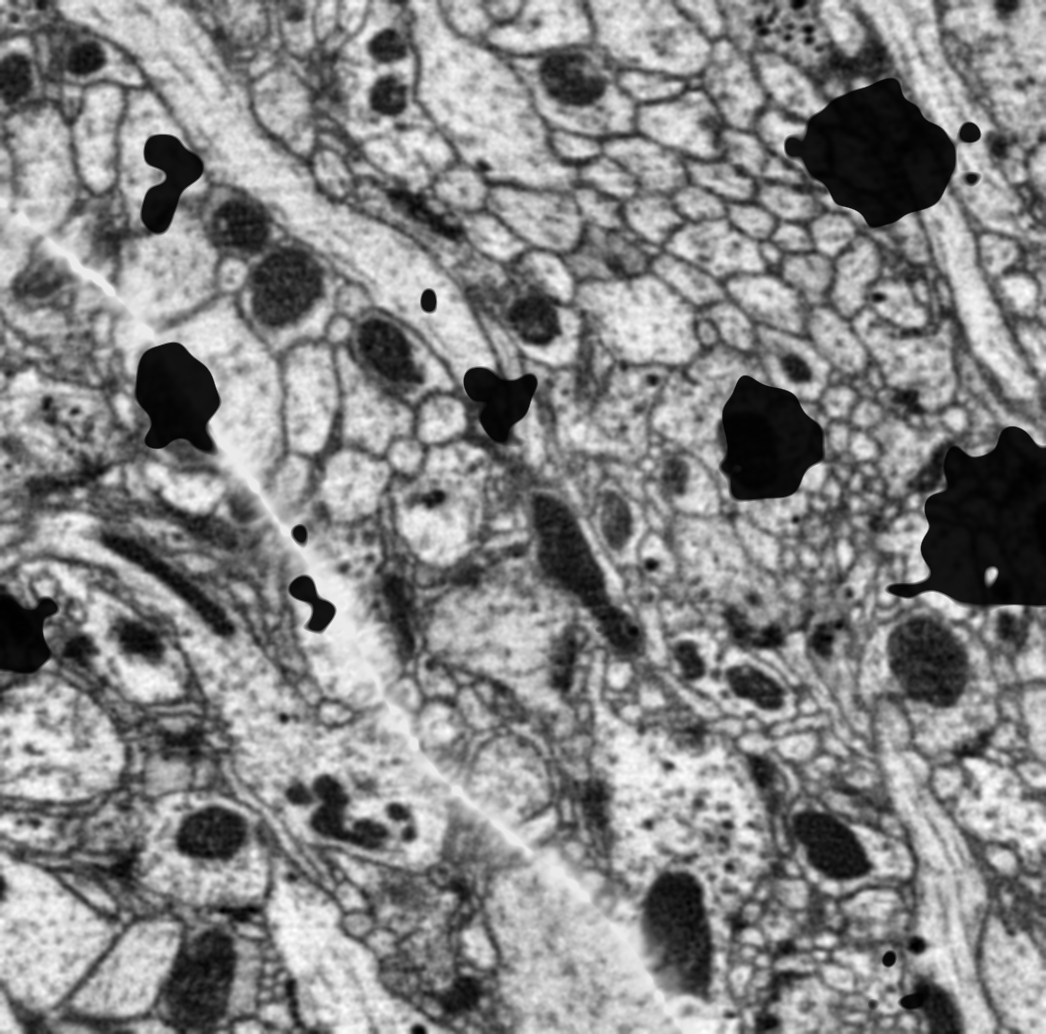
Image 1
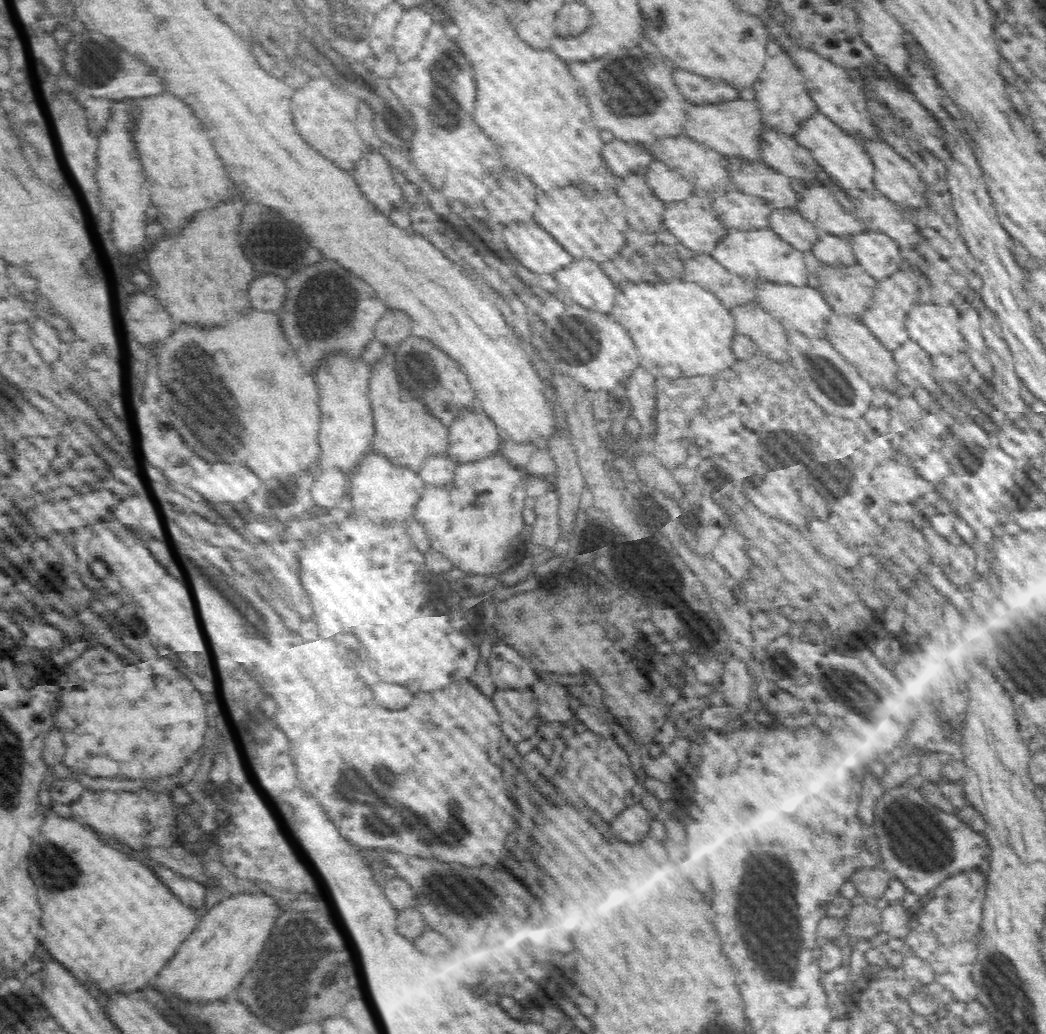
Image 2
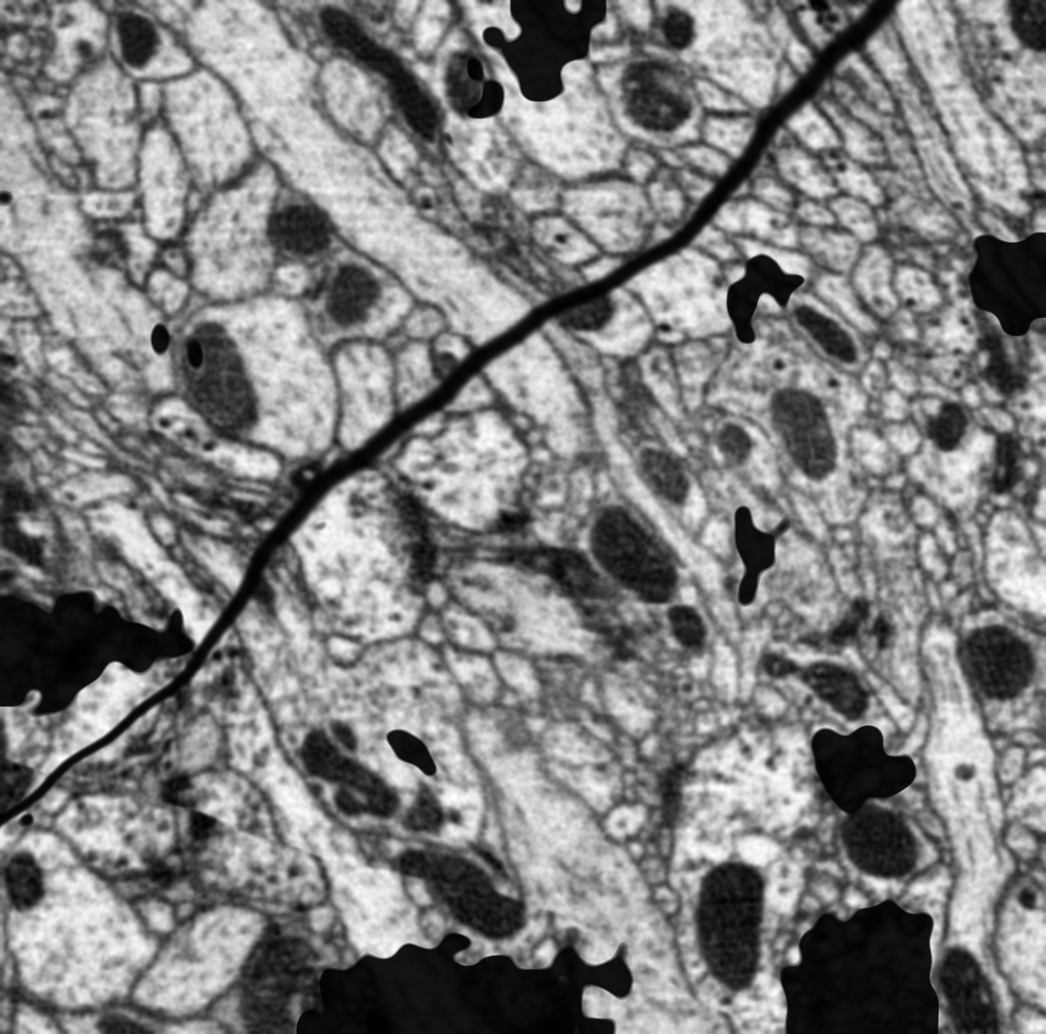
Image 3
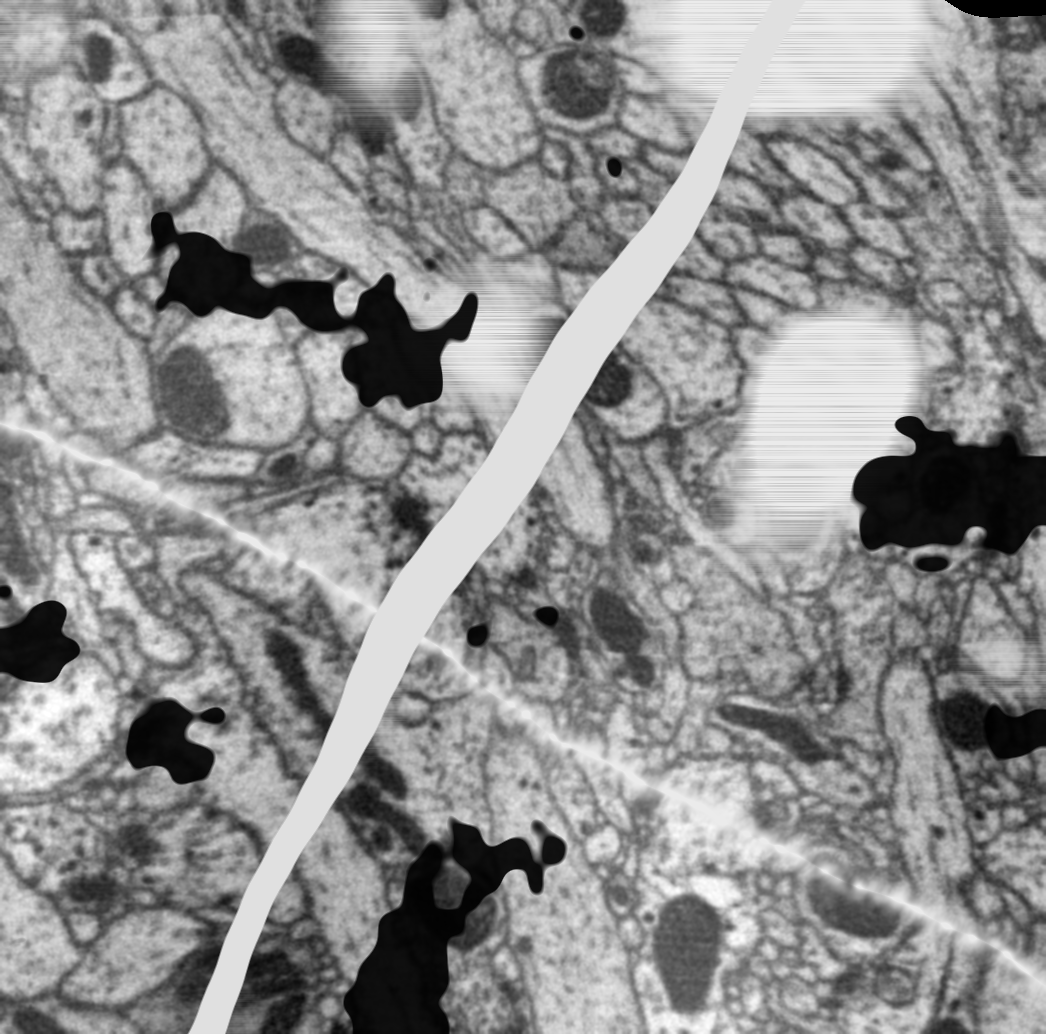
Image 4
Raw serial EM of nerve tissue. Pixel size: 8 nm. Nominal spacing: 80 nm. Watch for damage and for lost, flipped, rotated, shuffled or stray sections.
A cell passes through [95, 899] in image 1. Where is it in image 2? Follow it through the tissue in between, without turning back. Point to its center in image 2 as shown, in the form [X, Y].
[191, 892]

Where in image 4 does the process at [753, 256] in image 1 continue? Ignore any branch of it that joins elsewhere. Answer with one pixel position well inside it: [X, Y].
[788, 285]

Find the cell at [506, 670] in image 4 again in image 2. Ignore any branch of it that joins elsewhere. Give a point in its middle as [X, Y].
[511, 671]

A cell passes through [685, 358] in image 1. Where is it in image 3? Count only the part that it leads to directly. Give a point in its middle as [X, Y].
[683, 287]

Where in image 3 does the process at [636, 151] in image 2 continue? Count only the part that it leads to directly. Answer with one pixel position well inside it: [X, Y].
[638, 164]

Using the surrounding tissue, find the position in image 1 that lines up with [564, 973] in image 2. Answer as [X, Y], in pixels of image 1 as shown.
[486, 984]

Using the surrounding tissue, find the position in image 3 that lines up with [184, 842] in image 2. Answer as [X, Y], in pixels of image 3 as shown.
[156, 858]

